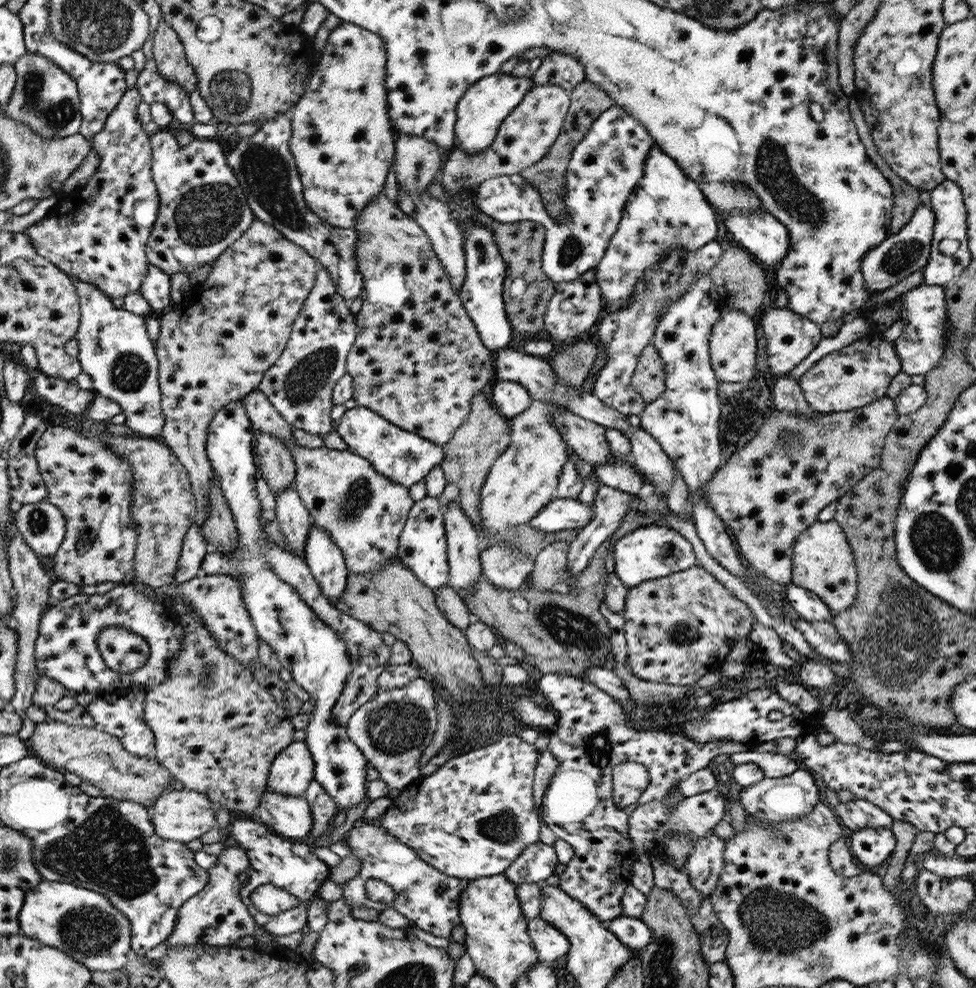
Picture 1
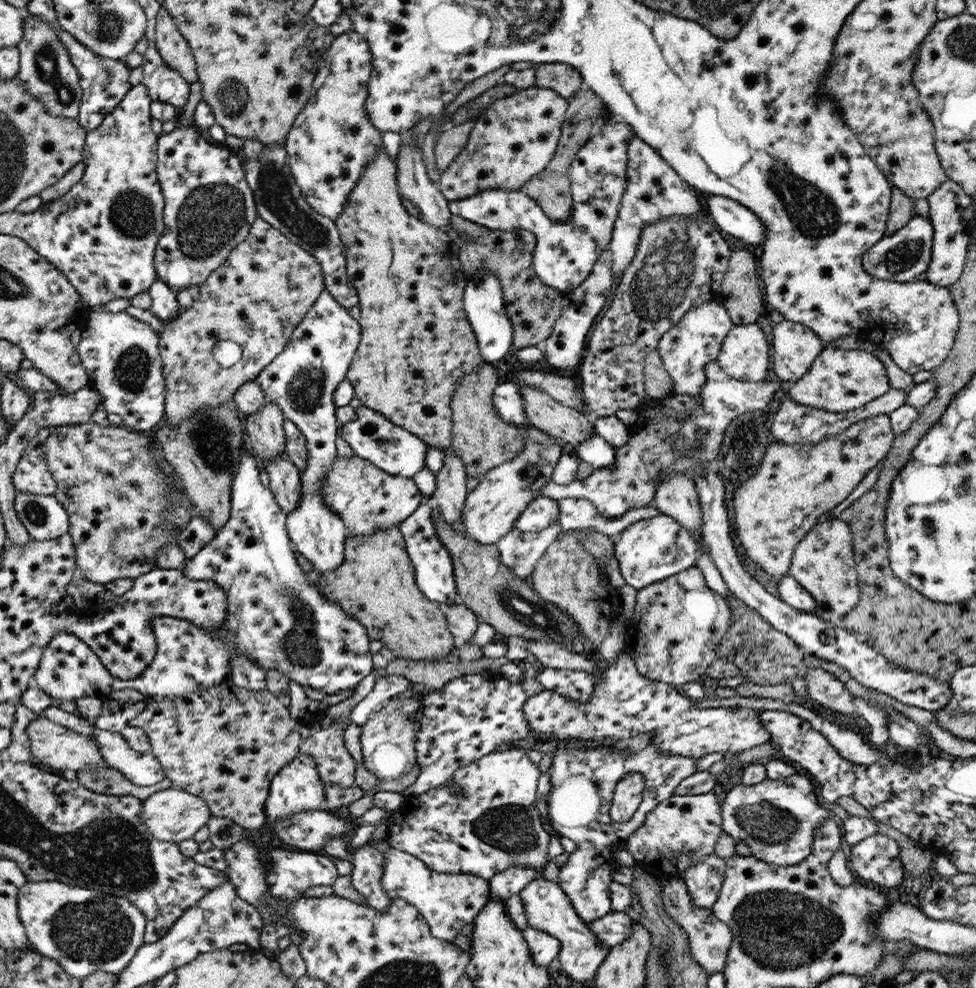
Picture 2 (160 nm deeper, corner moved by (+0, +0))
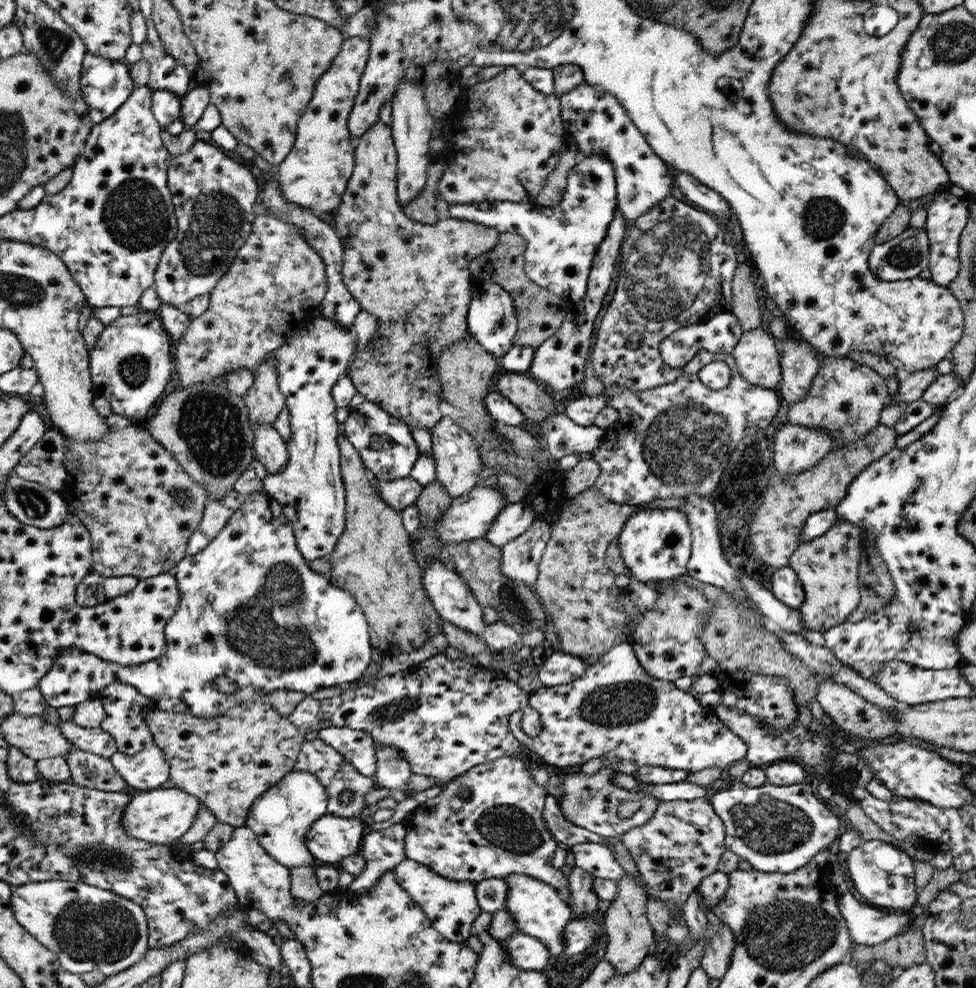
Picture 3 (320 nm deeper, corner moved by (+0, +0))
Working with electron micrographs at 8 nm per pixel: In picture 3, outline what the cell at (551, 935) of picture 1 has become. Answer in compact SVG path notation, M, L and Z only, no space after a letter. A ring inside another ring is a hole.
M523 932L510 935L505 941L507 958L520 970L543 970L551 954L549 948L533 936Z

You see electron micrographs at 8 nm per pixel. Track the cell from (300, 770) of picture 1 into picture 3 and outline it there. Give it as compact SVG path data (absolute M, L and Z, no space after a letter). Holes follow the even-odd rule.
M292 770L281 781L278 781L272 789L269 789L264 796L256 800L252 806L252 812L248 816L245 825L256 833L260 846L274 859L282 864L286 869L300 869L302 867L316 868L320 863L314 858L311 850L307 847L306 836L311 830L311 826L317 820L328 813L329 795L325 786L319 778L305 770Z

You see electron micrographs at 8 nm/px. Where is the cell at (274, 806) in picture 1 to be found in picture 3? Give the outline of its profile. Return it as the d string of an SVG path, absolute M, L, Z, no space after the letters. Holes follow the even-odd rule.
M329 812L320 817L306 836L307 847L320 864L338 866L361 848L364 823L358 818L336 816Z

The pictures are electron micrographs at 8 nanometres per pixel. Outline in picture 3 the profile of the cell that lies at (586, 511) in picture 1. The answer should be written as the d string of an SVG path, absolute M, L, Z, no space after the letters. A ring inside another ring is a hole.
M508 503L498 513L497 520L490 525L489 532L484 537L488 542L502 547L526 532L534 520L535 516L528 504Z

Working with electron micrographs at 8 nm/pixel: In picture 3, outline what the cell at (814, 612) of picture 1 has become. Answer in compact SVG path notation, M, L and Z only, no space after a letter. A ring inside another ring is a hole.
M785 566L775 569L771 575L772 594L790 609L799 609L804 604L804 590L793 568Z

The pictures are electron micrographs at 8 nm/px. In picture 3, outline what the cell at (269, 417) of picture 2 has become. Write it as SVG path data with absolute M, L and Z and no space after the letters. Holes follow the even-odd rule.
M276 351L254 368L254 386L245 392L244 400L249 409L249 418L254 428L268 423L273 426L281 410L286 408L285 395L278 388Z

